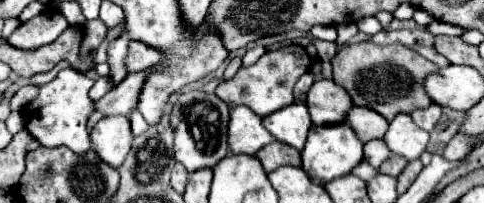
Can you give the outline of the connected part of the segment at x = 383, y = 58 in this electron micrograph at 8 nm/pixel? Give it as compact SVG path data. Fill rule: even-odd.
M374 42L350 44L336 54L332 66L334 66L334 82L338 82L350 94L354 106L376 110L388 122L400 112L410 114L416 108L426 108L432 104L422 84L430 72L438 70L438 66L402 44L390 46Z

